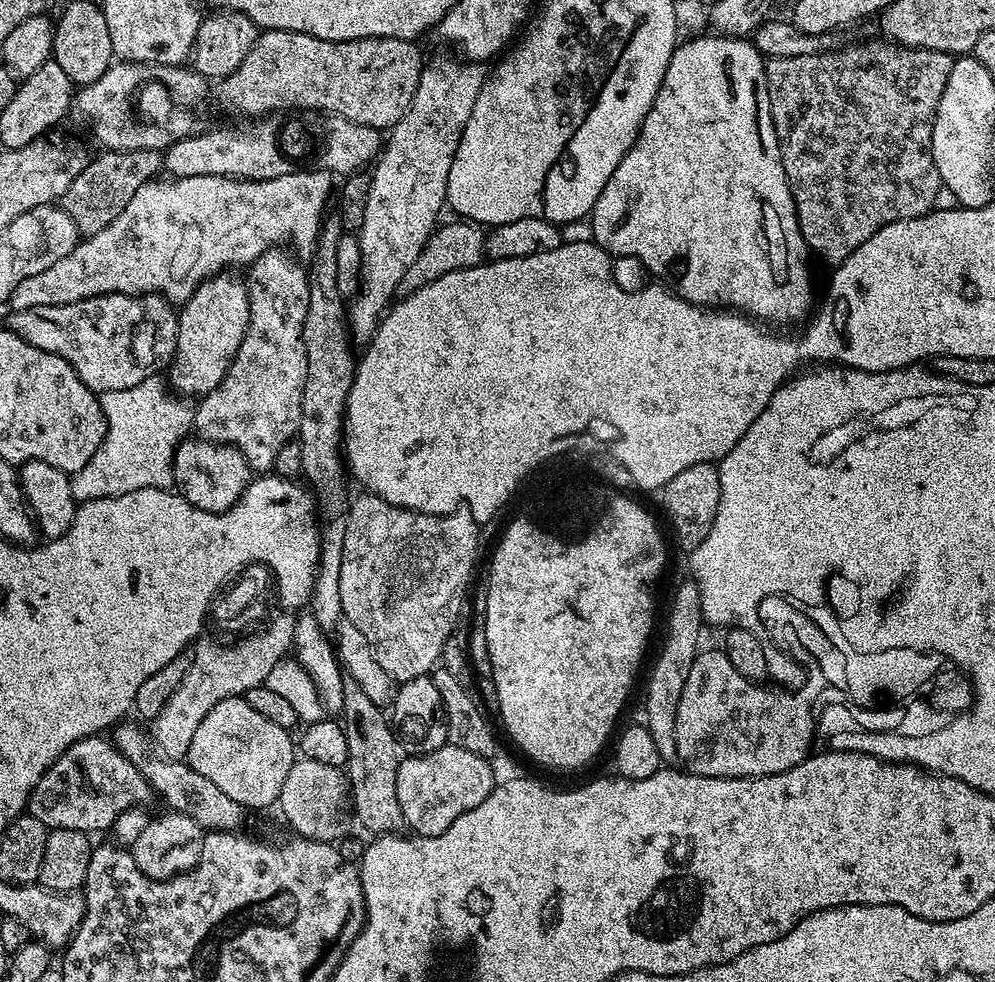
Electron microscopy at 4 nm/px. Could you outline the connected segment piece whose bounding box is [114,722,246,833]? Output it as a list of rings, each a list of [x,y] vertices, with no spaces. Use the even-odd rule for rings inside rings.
[[[121,722],[114,729],[116,748],[123,756],[130,758],[130,762],[138,765],[140,773],[147,778],[153,793],[157,797],[161,796],[168,803],[165,805],[171,811],[186,814],[186,818],[194,818],[194,822],[198,822],[198,826],[204,829],[205,833],[235,832],[241,827],[240,823],[246,816],[246,809],[242,805],[234,802],[234,798],[229,798],[219,786],[214,786],[214,782],[208,781],[203,774],[198,774],[198,770],[191,768],[184,760],[166,760],[163,758],[144,760],[145,729],[143,732],[138,725],[128,723]]]

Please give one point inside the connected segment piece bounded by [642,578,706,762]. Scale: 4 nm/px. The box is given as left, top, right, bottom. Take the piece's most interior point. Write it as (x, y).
(685, 616)

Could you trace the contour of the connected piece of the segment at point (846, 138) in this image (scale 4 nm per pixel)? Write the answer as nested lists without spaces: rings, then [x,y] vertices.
[[[884,38],[868,40],[865,44],[841,46],[835,51],[810,54],[804,57],[778,57],[769,59],[764,66],[766,86],[770,94],[770,110],[772,121],[776,127],[776,137],[780,143],[782,166],[786,170],[788,185],[796,203],[796,217],[802,238],[808,244],[809,253],[821,256],[828,266],[841,264],[866,238],[870,238],[882,226],[890,226],[890,222],[909,220],[925,216],[933,211],[936,195],[942,187],[940,175],[934,166],[932,157],[932,127],[938,110],[938,102],[942,102],[942,90],[948,81],[954,56],[938,50],[922,48],[906,48],[900,44],[891,43]]]

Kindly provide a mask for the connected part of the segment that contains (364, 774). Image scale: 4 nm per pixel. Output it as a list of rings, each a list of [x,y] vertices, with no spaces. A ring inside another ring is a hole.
[[[345,679],[343,685],[342,723],[346,730],[346,746],[350,746],[346,775],[355,819],[357,816],[361,826],[369,828],[372,834],[399,833],[399,828],[403,829],[405,822],[402,806],[398,806],[396,789],[396,771],[402,759],[396,733],[389,717],[374,702],[370,702],[369,696],[359,688],[358,682]]]

